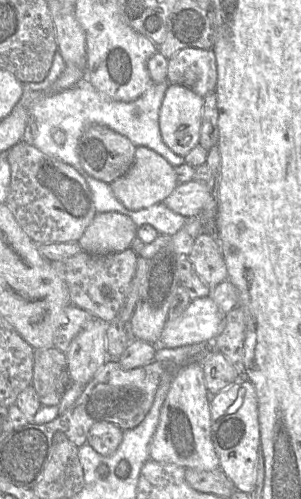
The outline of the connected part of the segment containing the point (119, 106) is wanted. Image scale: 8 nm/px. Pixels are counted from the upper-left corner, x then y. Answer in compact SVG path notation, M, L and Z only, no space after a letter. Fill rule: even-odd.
M80 79L73 87L58 92L48 93L45 90L32 90L23 85L23 94L18 105L29 111L31 120L43 123L37 128L37 138L34 146L44 146L55 153L61 152L60 145L51 141L51 134L60 131L58 126L80 127L86 130L92 124L106 126L115 132L127 137L135 147L145 146L161 155L173 167L185 163L182 156L170 150L162 140L159 129L160 106L169 82L152 83L147 90L132 102L115 101L98 91L87 79ZM49 124L49 128L47 127Z

